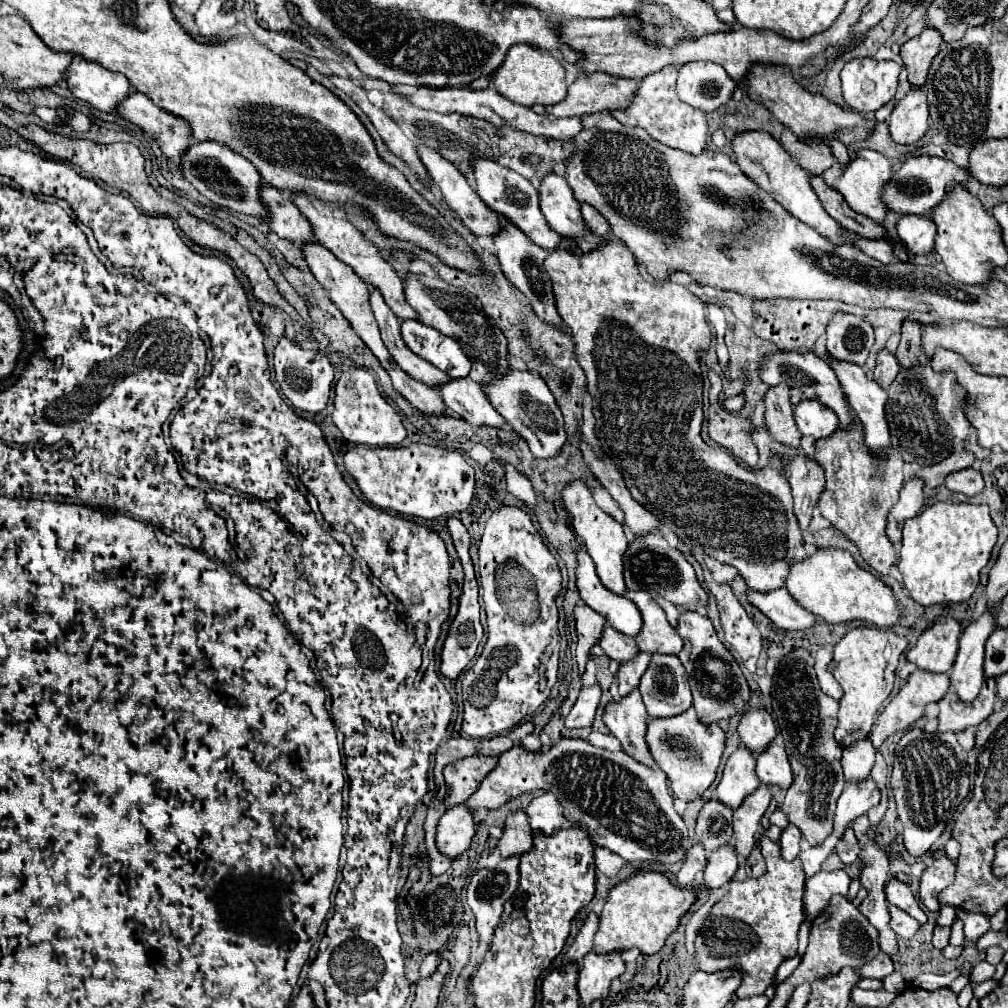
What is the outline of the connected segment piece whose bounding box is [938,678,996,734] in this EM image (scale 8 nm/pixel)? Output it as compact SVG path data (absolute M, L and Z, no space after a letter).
M992 678L984 680L984 686L982 686L978 698L972 700L970 704L958 700L958 696L950 690L938 702L938 706L940 706L938 732L958 734L970 726L978 726L992 714L994 702L996 702L996 680L992 680Z

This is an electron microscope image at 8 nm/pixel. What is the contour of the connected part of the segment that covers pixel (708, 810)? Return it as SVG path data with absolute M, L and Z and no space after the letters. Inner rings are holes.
M710 800L698 814L696 840L706 848L706 852L732 844L730 824L732 824L732 810L720 804L720 800Z

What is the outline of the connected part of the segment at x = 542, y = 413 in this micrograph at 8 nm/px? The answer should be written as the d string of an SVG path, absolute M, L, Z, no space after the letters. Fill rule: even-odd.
M512 368L506 372L506 376L498 376L492 378L490 384L482 384L482 390L486 392L486 398L492 402L492 406L500 412L500 416L512 426L512 430L528 442L536 458L550 458L560 452L566 442L564 418L542 376L530 370Z

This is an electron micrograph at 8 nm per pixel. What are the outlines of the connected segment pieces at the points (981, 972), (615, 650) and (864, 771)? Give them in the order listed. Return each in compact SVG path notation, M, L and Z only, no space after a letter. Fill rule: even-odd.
M980 962L980 964L976 964L976 966L972 968L970 980L976 982L976 984L980 984L980 982L984 982L984 980L990 980L992 974L994 974L994 966L988 964L988 962Z
M610 626L602 632L602 638L600 638L598 644L602 646L602 650L604 650L612 660L618 660L618 662L632 660L632 658L640 652L640 648L638 648L638 644L636 644L634 638L628 638L628 636L624 636L624 634L616 632L616 630L610 628Z
M868 738L844 748L842 768L844 768L846 780L852 784L860 784L862 780L868 780L870 770L874 766L874 758L876 758L876 750Z

